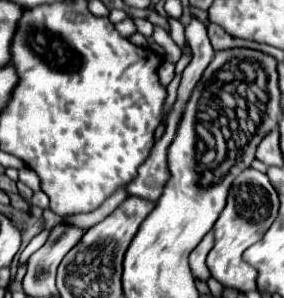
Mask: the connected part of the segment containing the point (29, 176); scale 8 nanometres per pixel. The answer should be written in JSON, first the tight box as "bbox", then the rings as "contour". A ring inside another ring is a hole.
{"bbox":[18,166,41,192],"contour":[[[25,166],[18,171],[18,179],[19,181],[30,187],[34,192],[41,189],[40,178],[36,174],[36,172],[29,167]]]}

